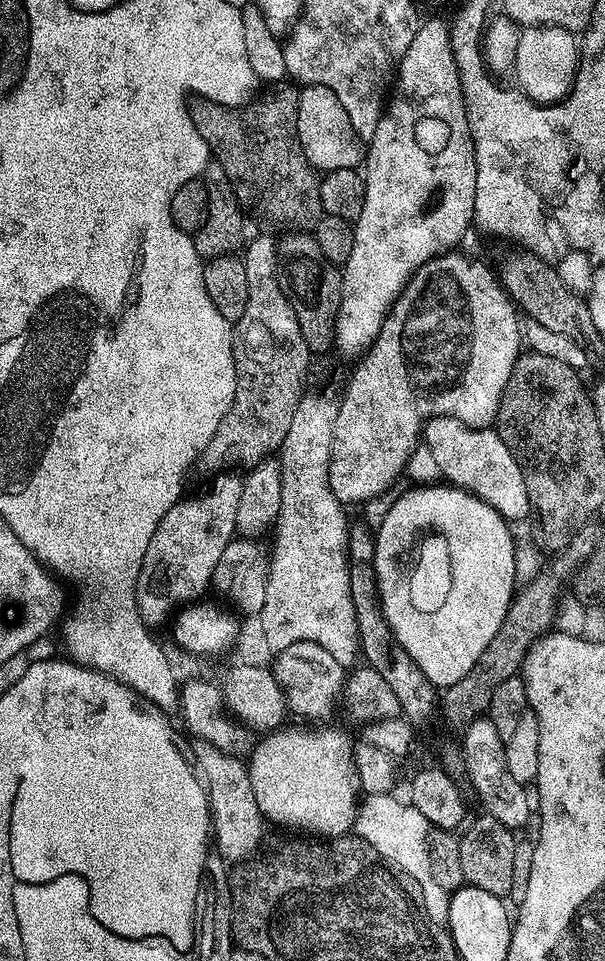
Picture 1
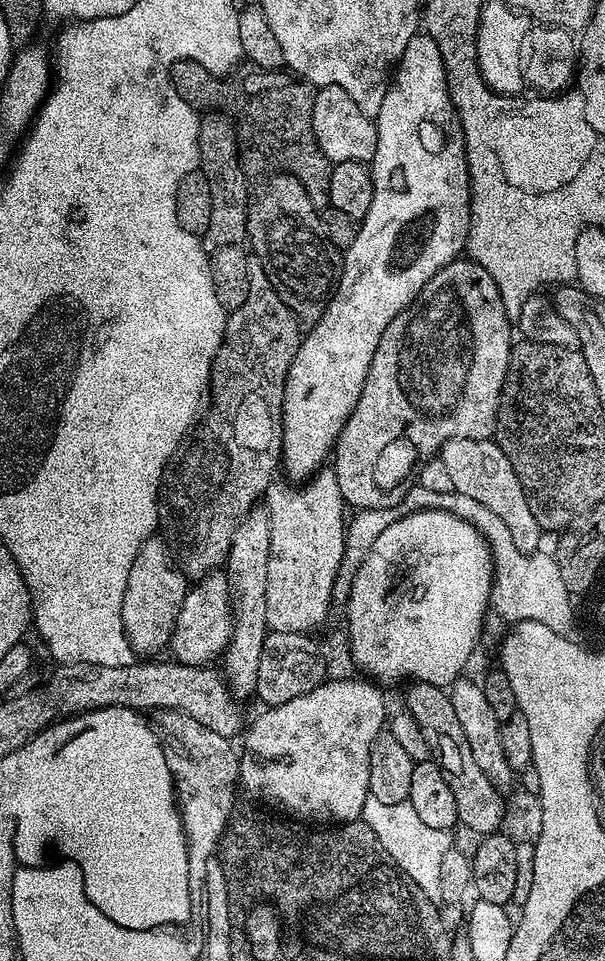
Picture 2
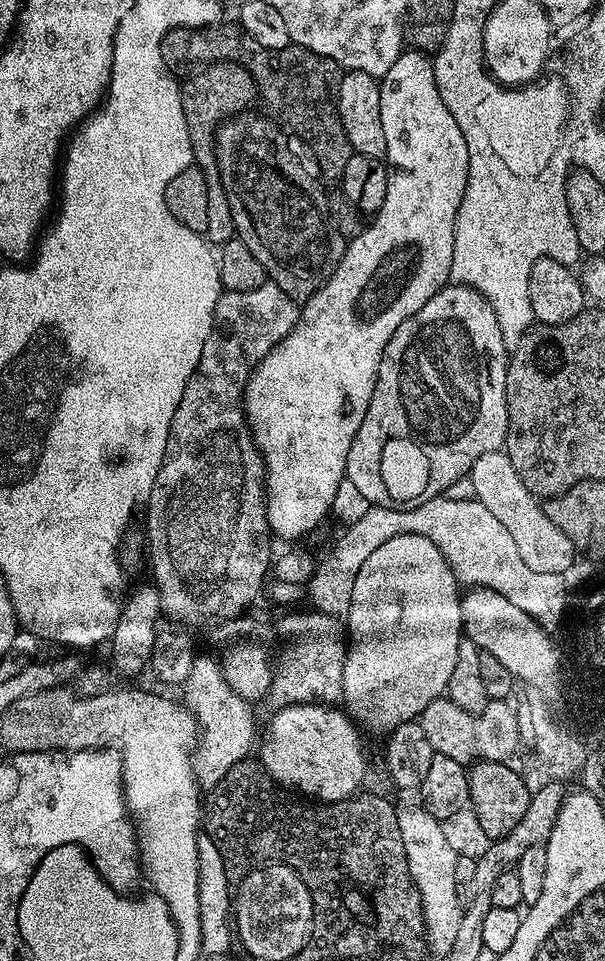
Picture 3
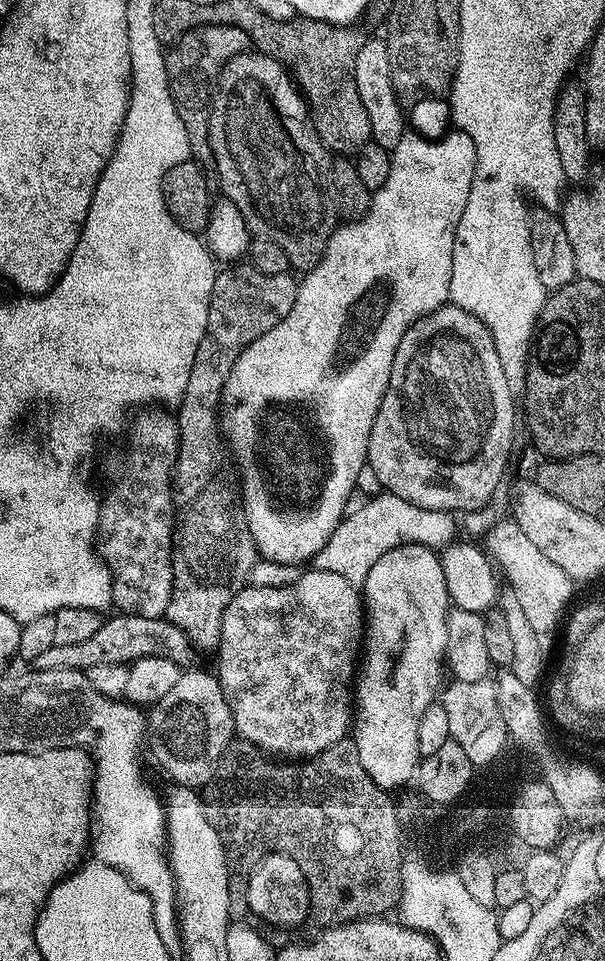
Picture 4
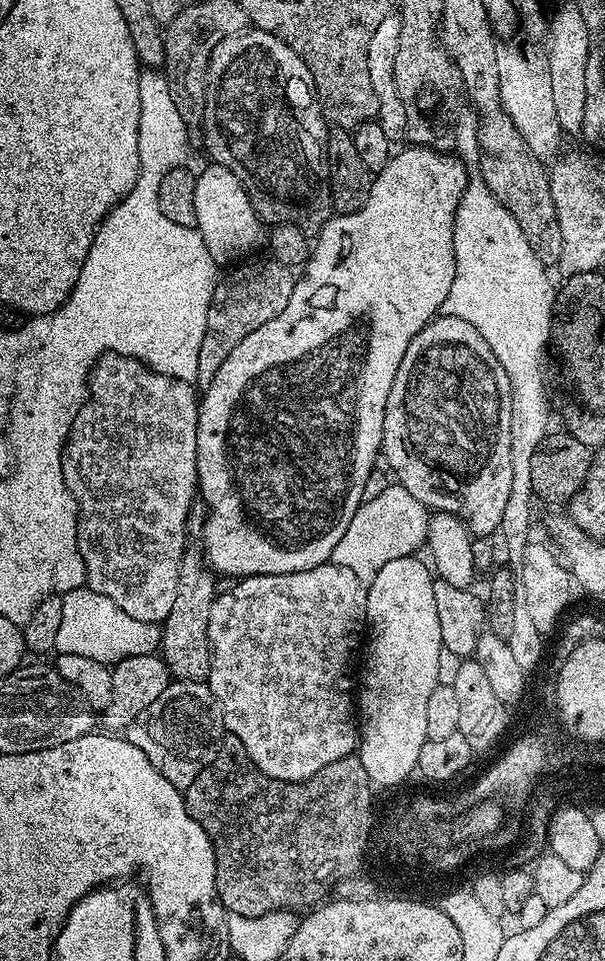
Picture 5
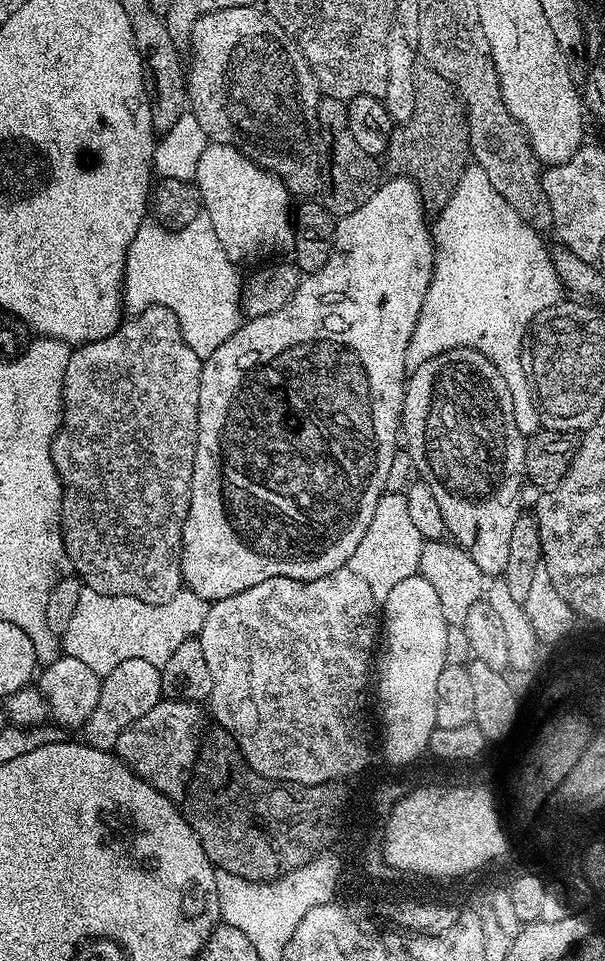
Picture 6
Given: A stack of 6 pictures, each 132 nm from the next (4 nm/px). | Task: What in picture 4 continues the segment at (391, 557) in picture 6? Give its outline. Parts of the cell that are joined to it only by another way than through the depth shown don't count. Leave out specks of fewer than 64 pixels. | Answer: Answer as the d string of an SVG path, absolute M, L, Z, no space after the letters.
M385 491L379 495L366 501L361 508L353 507L345 515L334 534L330 534L326 546L322 546L322 550L318 550L314 557L315 571L340 574L346 578L346 582L360 586L366 574L370 574L370 566L374 566L374 562L378 562L386 550L394 550L403 544L421 544L433 550L443 550L457 539L458 520L453 513L426 510L406 502L406 498L398 498Z

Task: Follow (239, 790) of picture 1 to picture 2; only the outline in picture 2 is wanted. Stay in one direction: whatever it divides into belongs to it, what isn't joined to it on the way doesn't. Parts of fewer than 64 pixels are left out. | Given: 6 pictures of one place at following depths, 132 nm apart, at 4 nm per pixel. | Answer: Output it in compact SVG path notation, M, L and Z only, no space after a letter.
M167 710L159 713L160 724L158 723L159 731L162 733L162 743L164 746L164 753L168 759L168 765L172 771L172 779L176 781L176 794L178 797L178 807L180 809L180 820L184 823L184 837L188 843L188 860L191 863L191 879L196 882L202 882L208 875L208 859L213 859L214 853L217 851L218 845L223 837L225 828L228 827L229 820L234 815L232 803L236 800L236 788L238 792L238 785L240 784L240 758L237 749L232 749L233 741L229 737L222 734L214 734L214 730L209 730L208 727L202 726L202 722L198 722L194 718L190 718L190 714L182 714L181 712L170 712Z

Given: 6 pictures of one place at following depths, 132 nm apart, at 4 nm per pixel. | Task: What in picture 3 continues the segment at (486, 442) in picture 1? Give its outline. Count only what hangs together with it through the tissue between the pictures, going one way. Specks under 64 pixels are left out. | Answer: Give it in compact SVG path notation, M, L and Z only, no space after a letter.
M490 451L482 454L473 462L468 477L476 489L475 499L482 502L498 522L512 532L520 554L526 564L543 574L553 574L553 570L562 570L570 561L570 544L564 536L554 532L548 520L538 512L533 502L532 491L522 482L508 454L504 451Z

